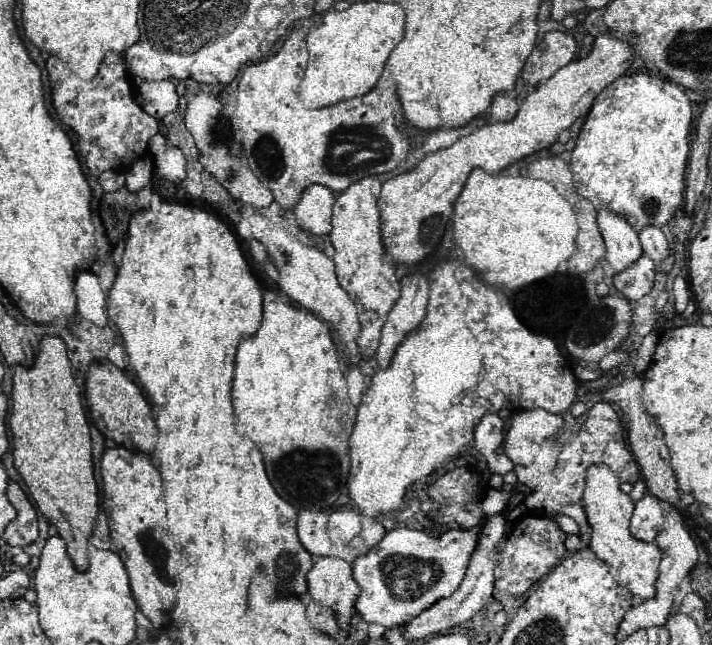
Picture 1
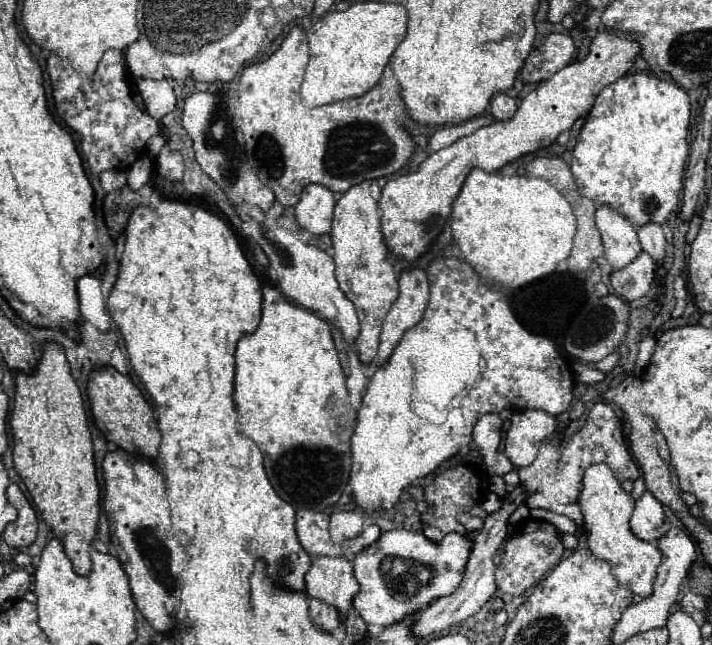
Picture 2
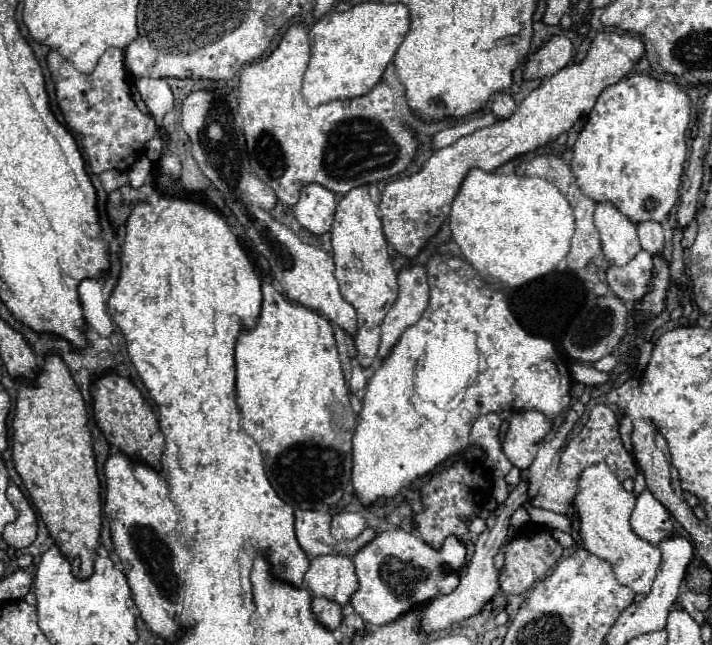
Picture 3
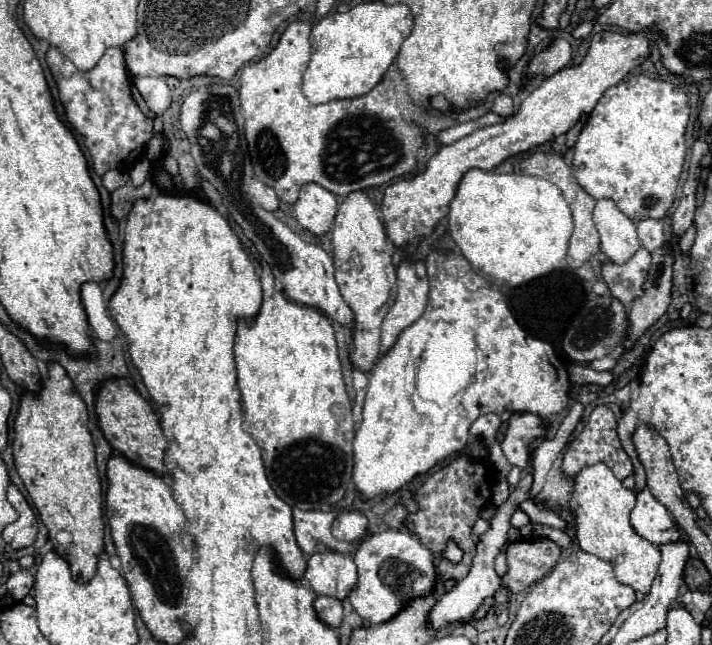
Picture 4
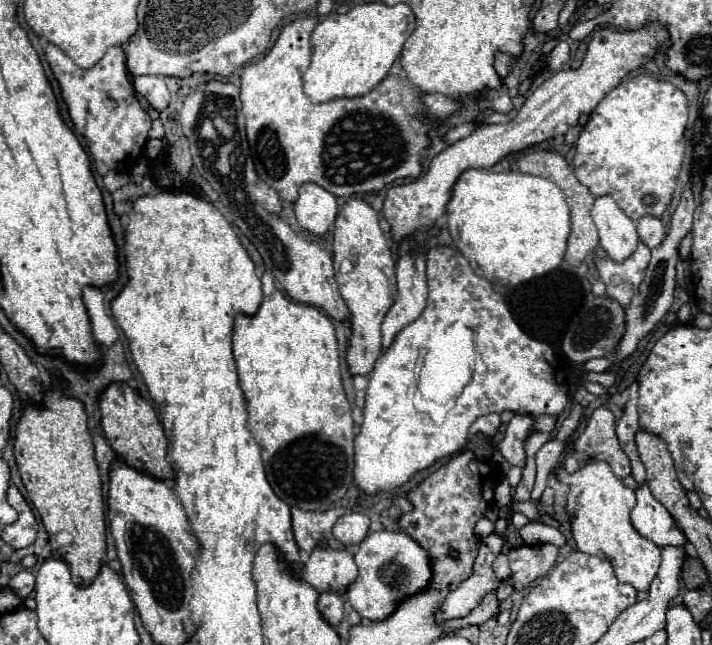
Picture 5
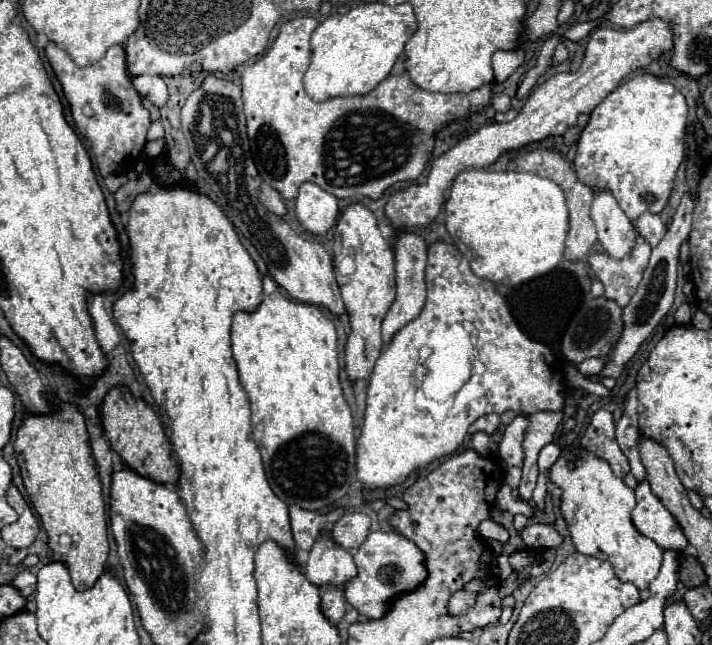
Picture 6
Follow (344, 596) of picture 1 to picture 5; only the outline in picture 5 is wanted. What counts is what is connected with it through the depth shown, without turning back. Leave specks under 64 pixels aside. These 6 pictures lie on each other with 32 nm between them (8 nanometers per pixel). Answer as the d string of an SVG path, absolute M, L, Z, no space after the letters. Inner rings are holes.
M316 544L302 570L302 578L316 590L346 592L346 586L354 582L358 568L348 550L334 550L328 544Z

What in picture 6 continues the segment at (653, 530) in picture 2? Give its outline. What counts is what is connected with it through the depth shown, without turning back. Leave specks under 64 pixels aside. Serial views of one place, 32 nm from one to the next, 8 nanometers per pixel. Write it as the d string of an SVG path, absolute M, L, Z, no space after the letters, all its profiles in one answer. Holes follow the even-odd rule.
M642 480L636 488L636 508L632 510L632 522L640 534L654 540L664 550L686 550L688 540L676 522L676 518L666 510L658 496L652 494L650 484Z

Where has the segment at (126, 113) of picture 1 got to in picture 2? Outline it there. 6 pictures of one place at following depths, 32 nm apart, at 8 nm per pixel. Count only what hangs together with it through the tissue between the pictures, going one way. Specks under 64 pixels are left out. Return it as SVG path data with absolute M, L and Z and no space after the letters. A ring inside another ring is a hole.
M108 50L98 62L96 72L92 74L92 82L80 76L72 64L52 52L46 60L50 80L54 84L54 98L56 108L64 122L80 134L80 148L88 166L94 174L100 174L112 166L124 164L132 152L142 152L144 144L158 134L158 124L152 116L144 114L130 96L130 86L126 82L126 68L124 68L124 52L122 50Z

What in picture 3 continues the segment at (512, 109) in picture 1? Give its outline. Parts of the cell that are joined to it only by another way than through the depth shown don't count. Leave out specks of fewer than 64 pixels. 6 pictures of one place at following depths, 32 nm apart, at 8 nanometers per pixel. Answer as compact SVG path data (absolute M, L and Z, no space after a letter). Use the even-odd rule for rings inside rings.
M498 92L496 96L494 96L494 102L492 102L492 114L496 114L498 118L510 118L512 114L514 114L514 110L516 110L516 104L514 104L514 100L512 100L512 96L510 94L506 94L506 92Z

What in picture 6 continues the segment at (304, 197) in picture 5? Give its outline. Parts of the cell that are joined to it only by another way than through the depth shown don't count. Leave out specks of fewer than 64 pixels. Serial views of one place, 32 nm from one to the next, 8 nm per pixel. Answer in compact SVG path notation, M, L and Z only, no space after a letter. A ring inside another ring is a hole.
M304 182L296 198L296 218L312 234L326 234L338 218L338 198L316 186Z

